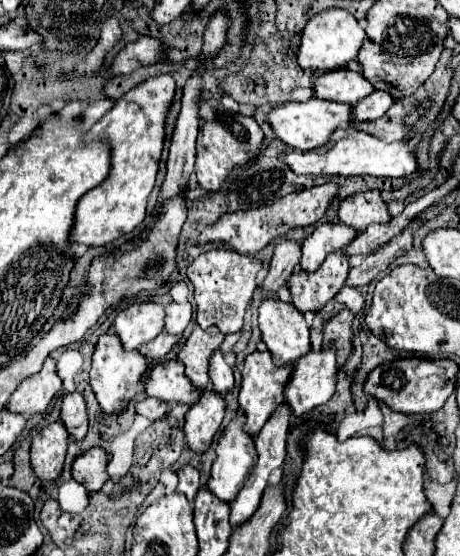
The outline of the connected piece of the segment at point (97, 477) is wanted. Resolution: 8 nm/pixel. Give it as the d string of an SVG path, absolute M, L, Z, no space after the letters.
M94 447L76 457L76 461L72 465L72 475L90 493L98 493L98 491L102 491L104 483L110 479L106 473L106 465L108 465L106 451L100 447Z

